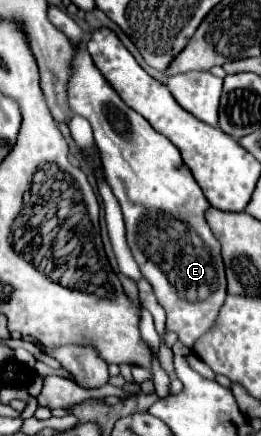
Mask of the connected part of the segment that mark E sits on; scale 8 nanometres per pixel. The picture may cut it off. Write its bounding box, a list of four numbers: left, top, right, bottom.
[68,49,226,347]

